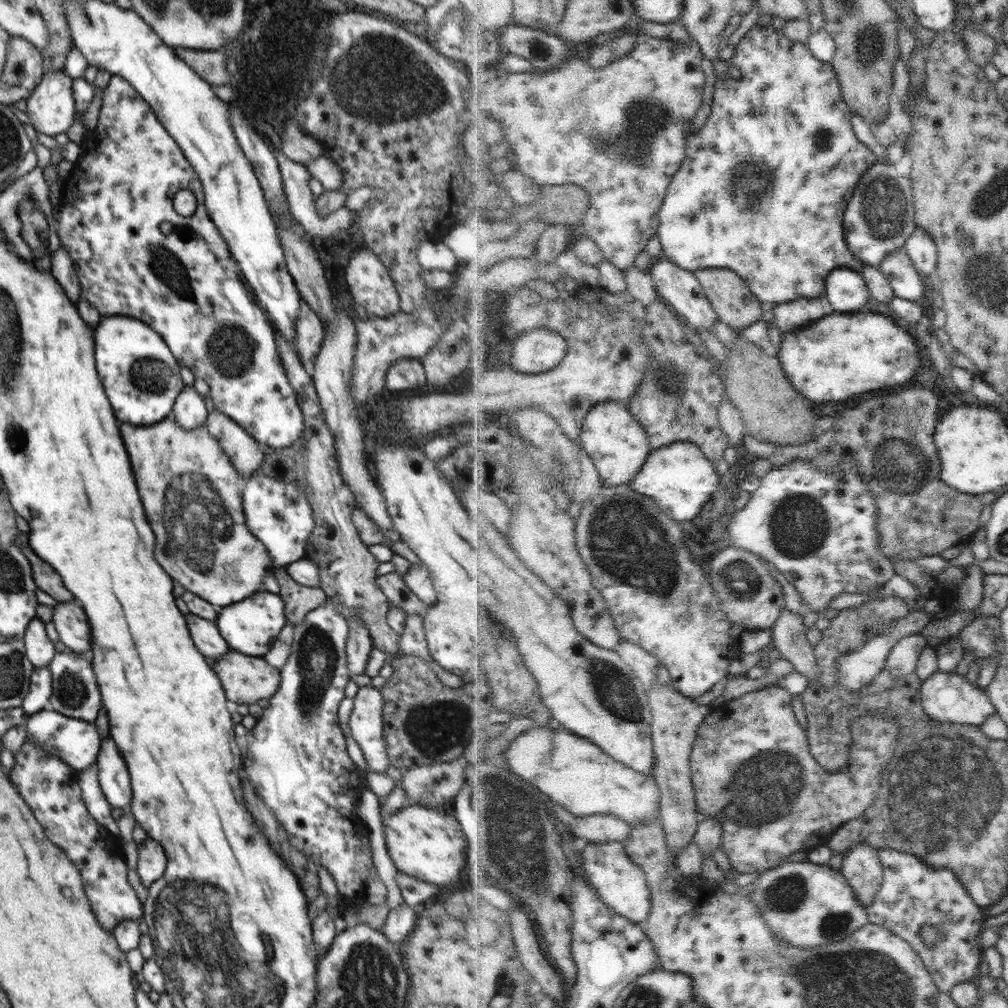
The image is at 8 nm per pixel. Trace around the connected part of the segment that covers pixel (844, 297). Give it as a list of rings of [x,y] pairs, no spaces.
[[[842,267],[829,277],[826,296],[835,310],[850,312],[860,310],[870,302],[871,287],[860,270]]]

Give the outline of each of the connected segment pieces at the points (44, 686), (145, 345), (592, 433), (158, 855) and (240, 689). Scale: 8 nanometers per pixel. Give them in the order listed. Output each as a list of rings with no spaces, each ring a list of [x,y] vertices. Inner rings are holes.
[[[48,667],[35,668],[30,676],[29,692],[22,703],[26,715],[49,707],[52,691],[52,678]]]
[[[110,316],[99,320],[94,327],[94,340],[96,340],[94,344],[96,370],[106,388],[114,415],[120,423],[150,426],[168,418],[185,384],[180,376],[181,366],[168,348],[168,344],[164,342],[164,338],[142,321],[138,322],[126,316]]]
[[[606,401],[597,405],[589,413],[581,439],[588,454],[601,471],[604,483],[611,487],[634,484],[636,476],[639,476],[644,466],[647,466],[653,452],[646,428],[636,419],[628,403],[624,401]]]
[[[146,837],[138,846],[138,861],[136,872],[142,885],[147,888],[164,875],[167,867],[165,848],[159,842]]]
[[[228,650],[224,655],[210,661],[217,678],[224,688],[227,700],[237,704],[254,704],[261,698],[270,700],[279,685],[279,669],[270,666],[263,657],[254,657]]]

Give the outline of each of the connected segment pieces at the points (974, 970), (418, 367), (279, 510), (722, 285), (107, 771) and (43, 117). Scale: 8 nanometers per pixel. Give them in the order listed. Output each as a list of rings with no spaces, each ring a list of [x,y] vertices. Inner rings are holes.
[[[890,847],[880,850],[885,881],[874,904],[869,907],[871,923],[886,926],[904,937],[918,952],[940,991],[951,992],[960,981],[976,981],[982,962],[980,934],[984,930],[982,909],[960,883],[952,869],[933,869],[916,854]],[[923,925],[944,932],[941,942],[927,946],[920,937]]]
[[[402,358],[388,367],[385,388],[387,393],[394,390],[416,390],[427,385],[426,372],[422,362],[417,358]]]
[[[261,471],[243,481],[242,489],[246,526],[268,549],[272,564],[282,568],[302,559],[315,527],[314,511],[304,491],[288,481],[269,478]]]
[[[710,268],[695,272],[716,311],[734,330],[755,325],[766,310],[749,282],[735,270]]]
[[[112,737],[103,739],[97,756],[98,781],[112,808],[126,809],[132,801],[130,773]]]
[[[63,71],[43,73],[42,80],[26,100],[25,113],[30,118],[30,124],[47,142],[50,142],[54,135],[66,133],[74,122],[77,110],[72,92],[72,80],[73,78]]]

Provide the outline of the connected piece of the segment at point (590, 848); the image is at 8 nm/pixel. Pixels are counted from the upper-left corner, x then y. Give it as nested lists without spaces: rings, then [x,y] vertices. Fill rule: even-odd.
[[[611,841],[611,842],[589,842],[583,849],[583,845],[579,847],[583,854],[583,868],[587,877],[591,881],[595,892],[620,915],[630,918],[633,922],[645,925],[653,914],[653,893],[650,889],[646,871],[640,865],[637,865],[632,860],[625,842]]]

